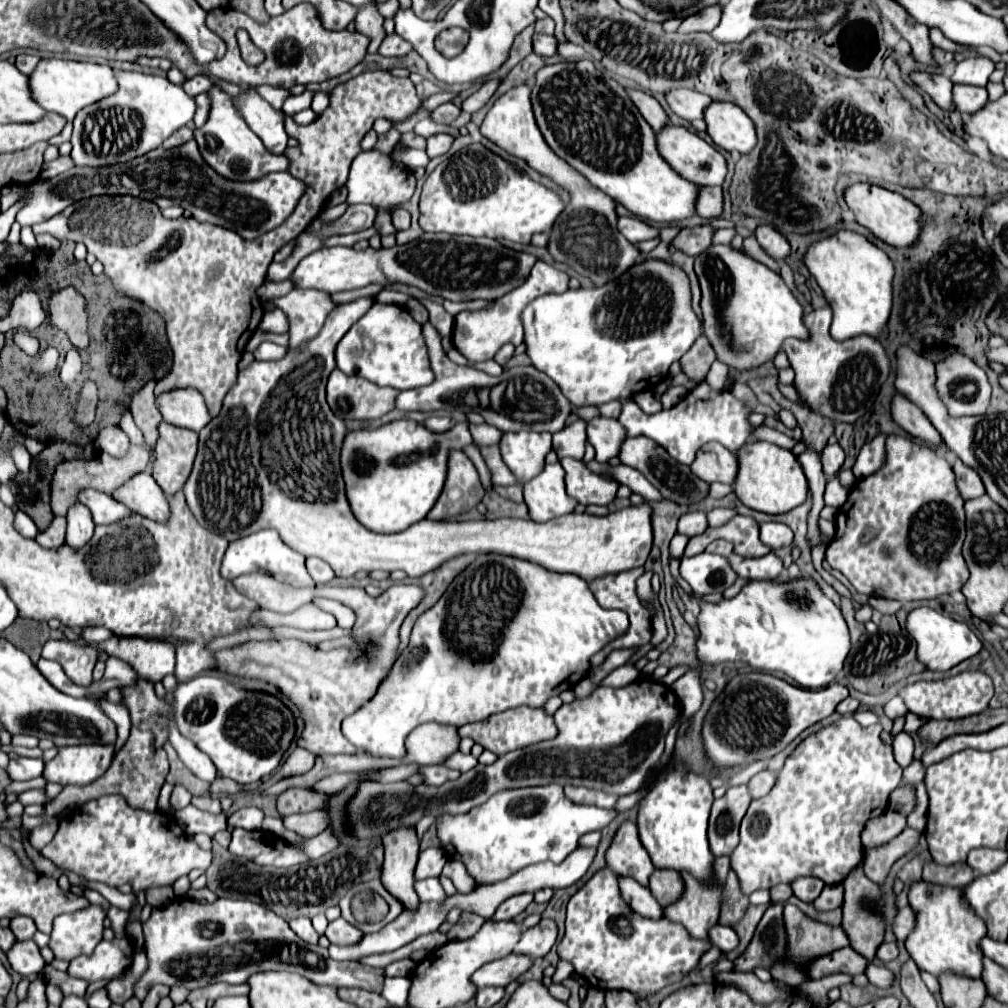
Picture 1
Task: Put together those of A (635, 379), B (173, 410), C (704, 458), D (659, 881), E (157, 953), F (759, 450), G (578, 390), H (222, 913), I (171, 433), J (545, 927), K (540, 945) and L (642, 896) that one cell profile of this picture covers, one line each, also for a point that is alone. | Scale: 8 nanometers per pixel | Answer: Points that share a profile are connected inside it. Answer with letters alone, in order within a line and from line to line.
A G
B
C
D
E H
F
I
J K
L

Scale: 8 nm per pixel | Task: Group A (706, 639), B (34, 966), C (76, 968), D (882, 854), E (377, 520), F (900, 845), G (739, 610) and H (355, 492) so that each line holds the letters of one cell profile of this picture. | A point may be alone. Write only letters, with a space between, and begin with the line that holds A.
A G
B
C
D F
E H

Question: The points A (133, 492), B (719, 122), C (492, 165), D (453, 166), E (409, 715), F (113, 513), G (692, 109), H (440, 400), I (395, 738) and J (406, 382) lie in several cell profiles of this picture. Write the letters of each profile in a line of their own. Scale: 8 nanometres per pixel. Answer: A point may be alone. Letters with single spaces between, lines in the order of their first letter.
A
B
C D
E I
F
G
H
J

